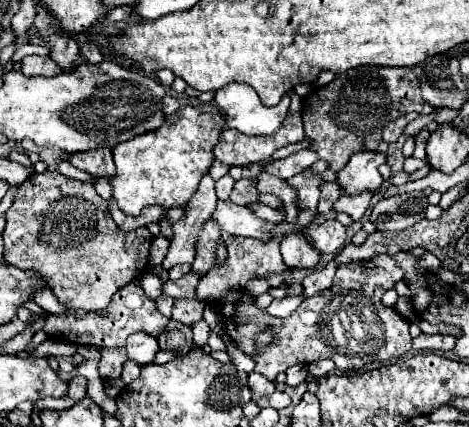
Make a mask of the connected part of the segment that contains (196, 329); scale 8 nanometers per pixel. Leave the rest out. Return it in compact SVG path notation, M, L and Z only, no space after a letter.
M200 319L200 321L196 321L196 323L192 325L192 333L194 333L194 343L198 343L198 345L202 347L202 345L206 345L206 341L208 341L210 327L208 327L208 323L206 323L204 319Z

